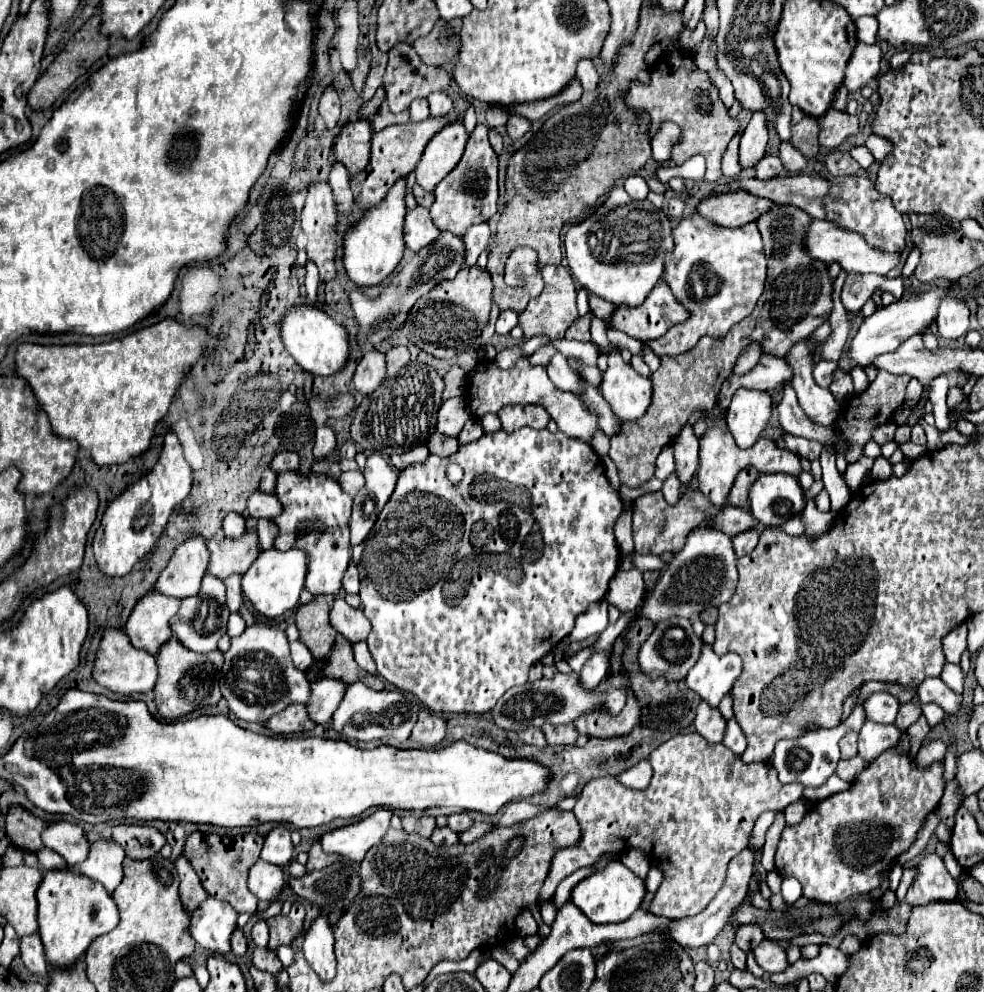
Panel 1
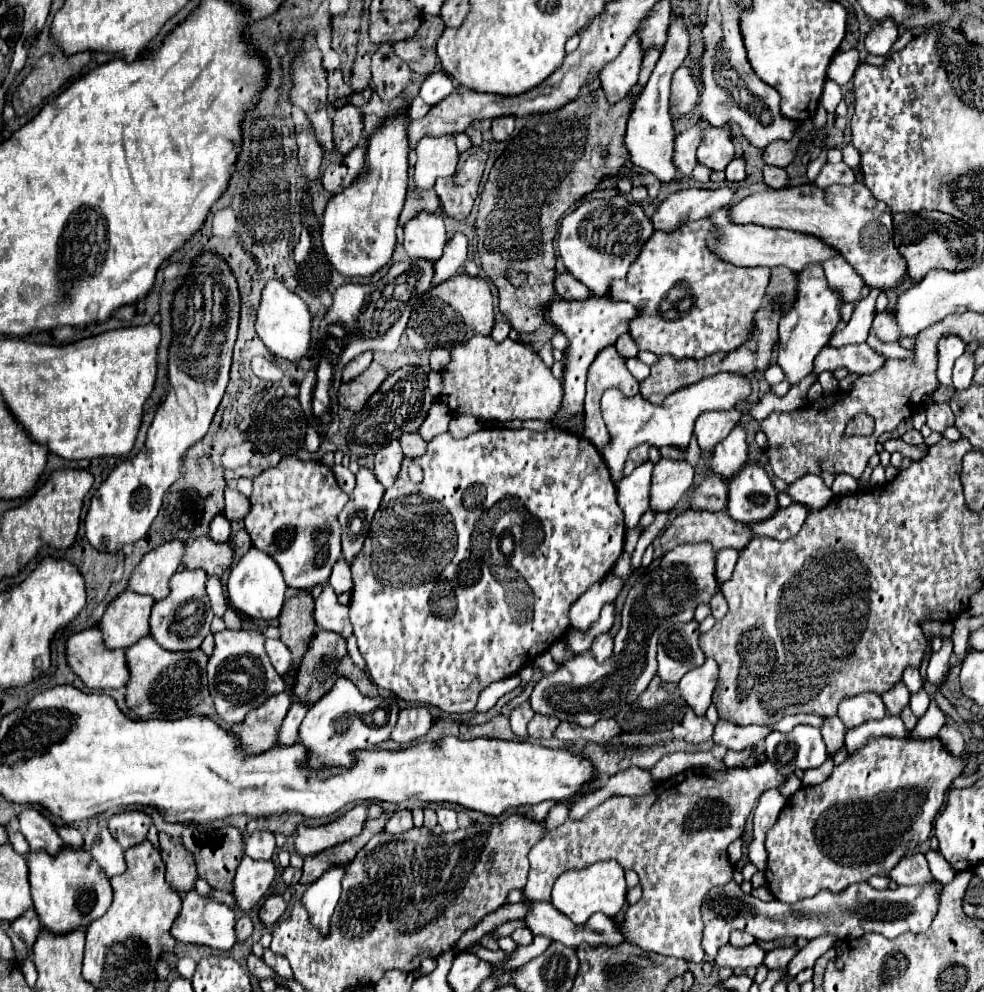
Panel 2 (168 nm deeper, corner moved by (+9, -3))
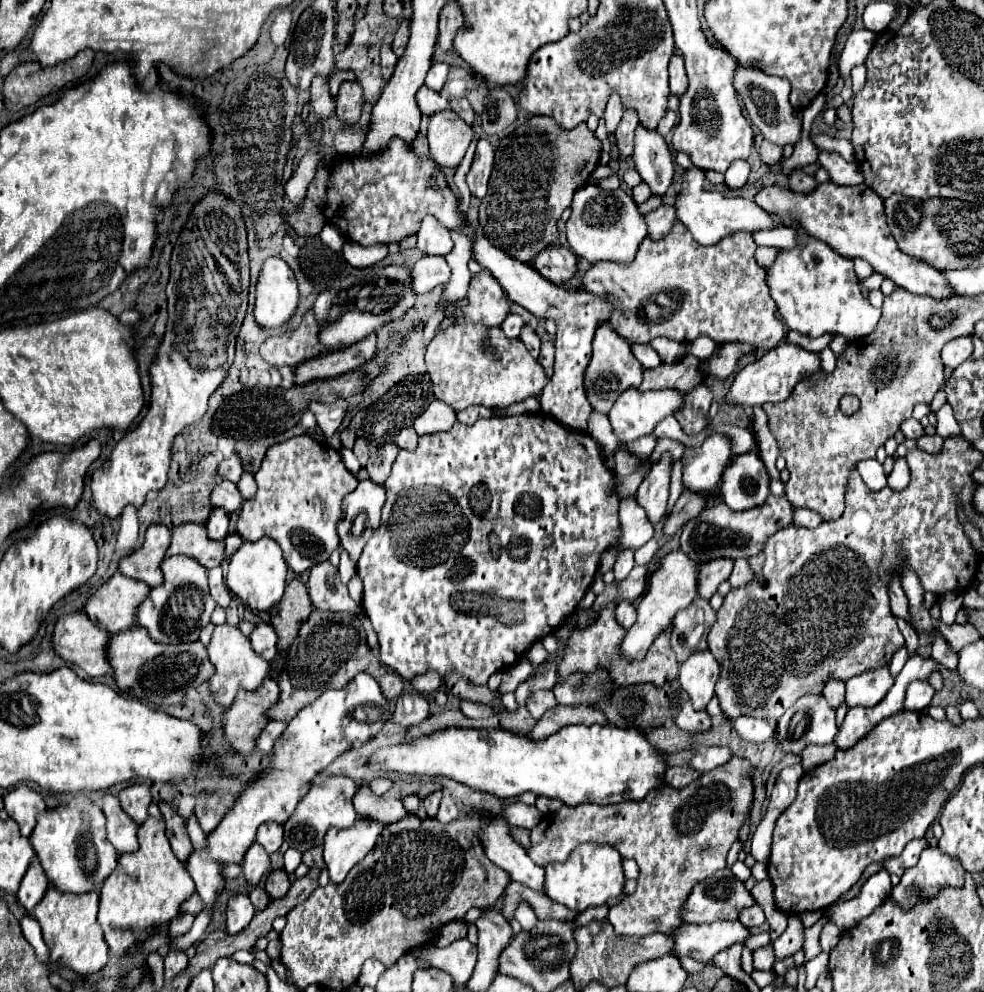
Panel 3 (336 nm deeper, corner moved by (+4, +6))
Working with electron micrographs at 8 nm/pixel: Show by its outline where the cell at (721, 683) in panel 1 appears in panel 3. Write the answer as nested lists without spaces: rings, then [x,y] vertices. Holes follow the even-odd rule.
[[[709,649],[691,655],[679,669],[679,683],[689,693],[695,709],[707,707],[707,703],[715,695],[717,679],[719,663]]]

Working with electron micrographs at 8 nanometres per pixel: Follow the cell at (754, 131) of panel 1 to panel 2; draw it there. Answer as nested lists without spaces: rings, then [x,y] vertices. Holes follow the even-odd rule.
[[[734,158],[728,166],[726,166],[726,180],[728,182],[742,182],[746,178],[746,160],[744,158]]]

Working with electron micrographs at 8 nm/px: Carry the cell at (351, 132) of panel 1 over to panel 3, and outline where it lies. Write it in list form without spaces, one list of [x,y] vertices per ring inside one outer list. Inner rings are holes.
[[[355,81],[355,83],[341,83],[339,87],[339,95],[335,97],[335,103],[337,103],[337,117],[341,123],[345,125],[355,125],[361,117],[361,107],[365,103],[363,99],[363,89],[361,85]]]

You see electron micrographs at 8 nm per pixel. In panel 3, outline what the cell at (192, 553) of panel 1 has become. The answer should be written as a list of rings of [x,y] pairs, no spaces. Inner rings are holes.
[[[151,525],[145,533],[145,543],[131,555],[119,561],[119,571],[131,579],[143,581],[149,587],[163,583],[163,571],[159,571],[171,545],[171,531],[165,525]]]

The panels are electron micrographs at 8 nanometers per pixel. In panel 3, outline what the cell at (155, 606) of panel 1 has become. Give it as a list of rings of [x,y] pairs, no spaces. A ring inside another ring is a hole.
[[[115,573],[93,597],[87,599],[85,613],[97,627],[115,635],[135,627],[135,611],[139,603],[147,599],[147,591],[151,591],[151,587],[145,583]]]

